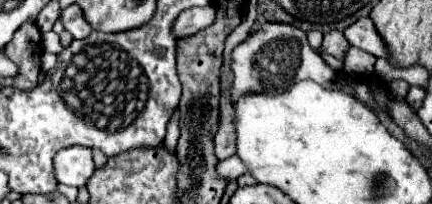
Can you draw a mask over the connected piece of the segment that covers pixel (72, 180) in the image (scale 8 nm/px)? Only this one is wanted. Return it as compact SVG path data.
M73 145L59 149L53 157L53 169L57 183L71 185L71 187L83 187L89 181L89 175L93 175L93 159L91 149Z

